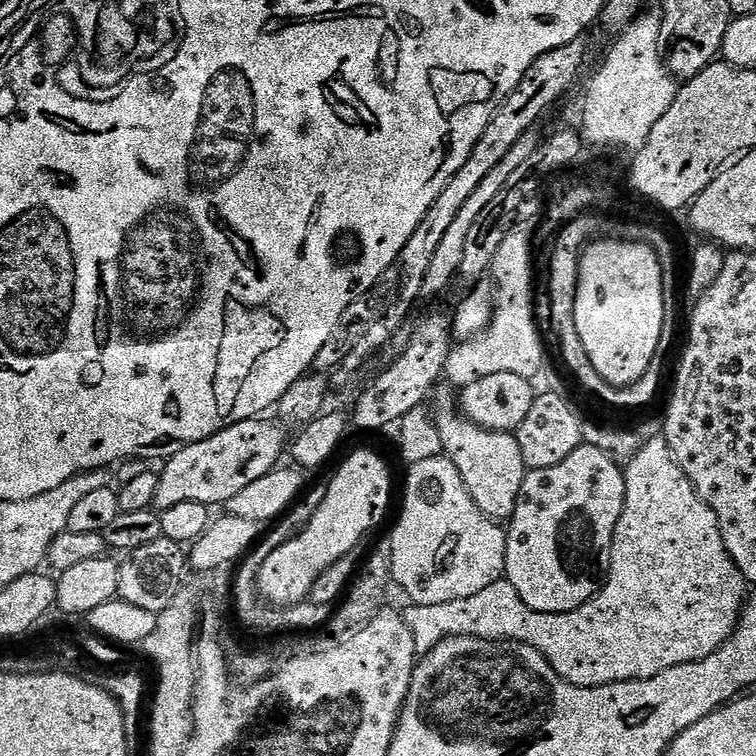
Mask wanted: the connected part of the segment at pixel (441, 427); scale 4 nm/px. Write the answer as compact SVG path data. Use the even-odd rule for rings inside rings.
M438 396L435 397L434 423L438 438L442 438L443 455L454 462L458 474L462 474L462 482L466 482L466 490L470 490L470 498L474 498L482 514L497 522L511 521L526 475L515 435L478 426L464 415L453 397L451 400L448 396Z

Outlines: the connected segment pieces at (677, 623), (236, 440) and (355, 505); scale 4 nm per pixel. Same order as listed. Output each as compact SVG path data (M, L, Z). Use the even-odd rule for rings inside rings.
M662 438L645 439L642 450L624 468L624 481L626 482L626 502L622 510L622 518L618 518L618 526L614 530L612 546L606 556L606 576L608 581L603 581L602 587L596 597L590 602L586 602L578 610L573 612L563 612L562 614L546 614L545 612L535 612L514 590L514 586L506 578L495 580L486 590L478 590L478 594L470 594L470 598L458 598L454 602L438 602L434 606L425 604L412 604L408 609L403 609L402 615L410 634L414 634L414 646L417 653L423 654L434 650L438 642L442 642L448 636L477 636L483 640L517 640L526 642L530 646L537 648L548 661L552 663L552 669L564 680L569 680L572 684L579 684L585 688L597 688L607 684L617 684L627 680L645 680L654 678L662 670L670 670L679 664L689 664L695 660L704 660L710 654L714 654L717 648L721 648L728 641L729 636L735 633L742 615L742 609L746 603L746 581L744 575L738 570L738 566L730 558L726 550L726 542L722 542L722 530L714 510L706 506L706 502L694 490L690 478L678 466L678 462L672 456L668 448L668 443Z
M253 418L231 424L218 434L200 440L196 444L186 444L167 457L165 468L159 469L160 481L155 507L160 512L179 506L181 502L202 502L209 506L227 505L234 494L239 494L246 486L258 482L281 463L280 455L285 455L285 429L279 423L271 424L268 418Z
M360 448L357 452L352 452L336 468L332 480L327 481L328 489L326 498L322 498L322 506L310 518L310 522L303 532L296 535L293 540L278 546L270 558L260 568L260 578L258 581L258 592L264 596L269 605L272 606L300 606L308 599L308 592L319 576L330 566L334 566L343 555L350 553L355 548L361 547L364 535L371 530L375 524L380 524L384 520L384 515L388 512L388 503L392 500L392 472L388 469L388 464L376 452L371 452L368 448Z

